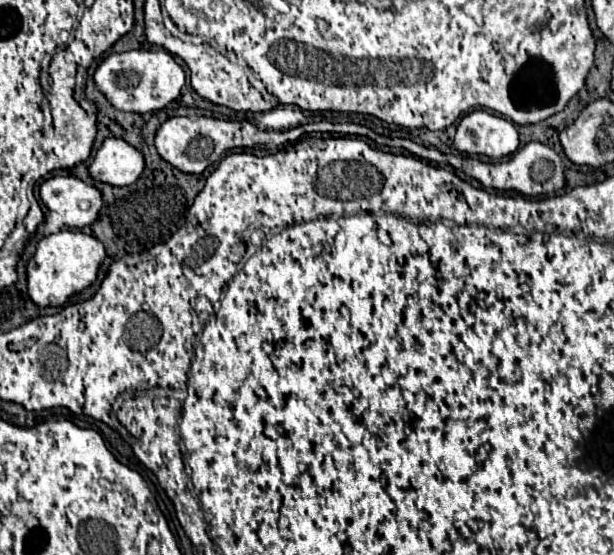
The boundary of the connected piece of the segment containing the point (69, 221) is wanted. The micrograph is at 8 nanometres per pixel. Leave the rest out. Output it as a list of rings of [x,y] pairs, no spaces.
[[[52,176],[40,186],[40,200],[48,206],[48,210],[62,214],[64,224],[68,228],[82,228],[98,218],[98,210],[102,208],[102,198],[94,186],[84,184],[76,176]]]

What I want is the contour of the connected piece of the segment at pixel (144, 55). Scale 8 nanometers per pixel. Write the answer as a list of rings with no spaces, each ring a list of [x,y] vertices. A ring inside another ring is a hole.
[[[130,50],[108,54],[94,70],[94,84],[106,96],[106,100],[118,110],[136,114],[162,110],[166,104],[180,96],[184,82],[184,70],[166,50]]]

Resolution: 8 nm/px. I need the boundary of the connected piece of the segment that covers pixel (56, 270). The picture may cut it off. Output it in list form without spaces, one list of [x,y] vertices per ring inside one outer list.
[[[60,230],[56,234],[44,236],[36,244],[34,256],[26,262],[26,290],[36,306],[64,306],[76,292],[88,288],[98,278],[98,268],[106,258],[102,242],[94,236],[82,232]]]

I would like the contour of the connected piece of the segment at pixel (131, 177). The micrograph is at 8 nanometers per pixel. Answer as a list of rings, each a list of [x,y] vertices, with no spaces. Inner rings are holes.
[[[106,138],[98,148],[88,172],[94,180],[110,186],[130,186],[144,170],[144,156],[122,138]]]

